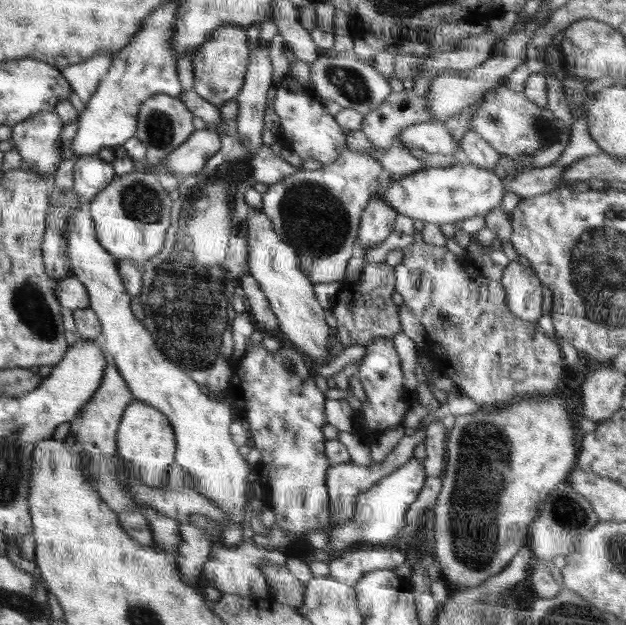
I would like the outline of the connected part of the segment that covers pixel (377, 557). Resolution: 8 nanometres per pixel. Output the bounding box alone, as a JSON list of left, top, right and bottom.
[328,546,406,587]

